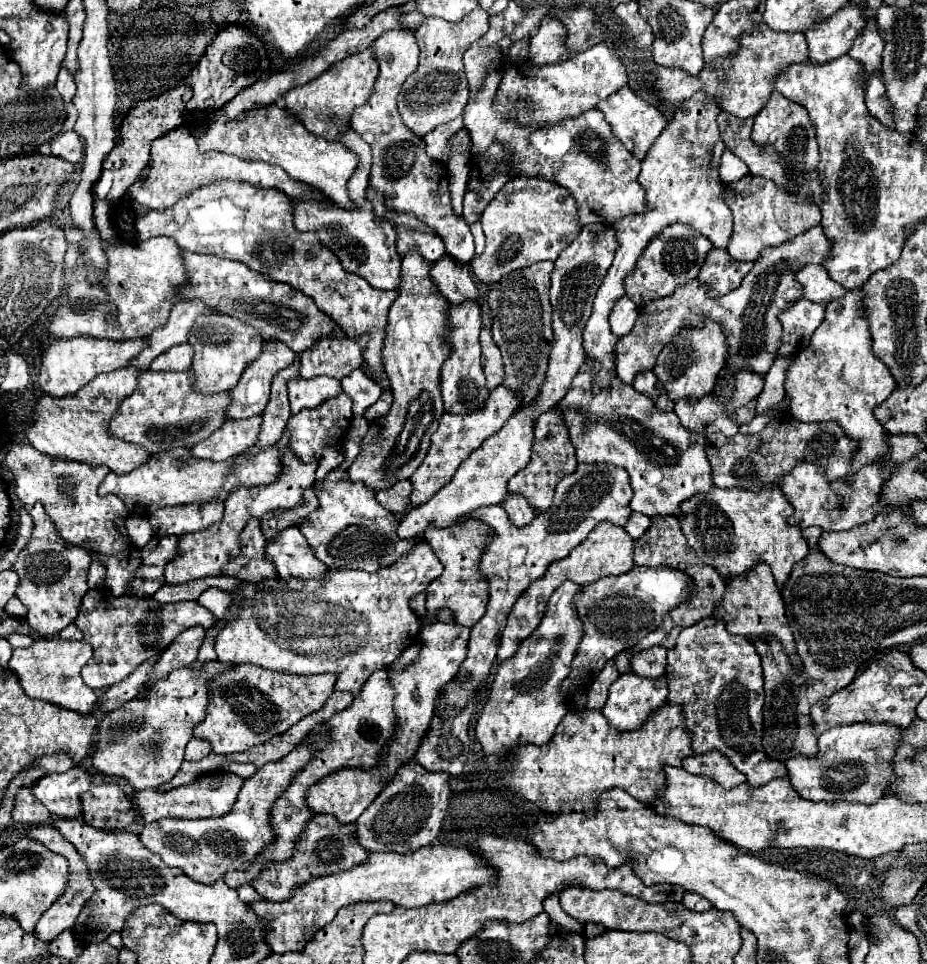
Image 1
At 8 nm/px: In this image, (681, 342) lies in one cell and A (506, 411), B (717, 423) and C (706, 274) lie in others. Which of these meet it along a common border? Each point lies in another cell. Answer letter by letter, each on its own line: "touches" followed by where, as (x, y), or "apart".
A: apart
B: touches (694, 400)
C: apart

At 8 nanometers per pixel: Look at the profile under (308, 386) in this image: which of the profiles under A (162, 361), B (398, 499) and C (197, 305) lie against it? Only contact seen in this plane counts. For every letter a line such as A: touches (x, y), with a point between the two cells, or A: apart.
A: apart
B: apart
C: apart

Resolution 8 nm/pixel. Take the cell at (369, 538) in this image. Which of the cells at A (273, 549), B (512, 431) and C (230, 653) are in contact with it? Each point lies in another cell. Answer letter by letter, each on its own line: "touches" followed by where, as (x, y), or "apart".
A: touches (312, 548)
B: touches (407, 537)
C: touches (379, 569)

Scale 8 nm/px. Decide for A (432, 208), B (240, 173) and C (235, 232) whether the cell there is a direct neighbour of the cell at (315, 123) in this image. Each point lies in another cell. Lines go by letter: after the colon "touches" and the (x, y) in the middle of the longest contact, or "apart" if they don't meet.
A: touches (373, 87)
B: apart
C: apart

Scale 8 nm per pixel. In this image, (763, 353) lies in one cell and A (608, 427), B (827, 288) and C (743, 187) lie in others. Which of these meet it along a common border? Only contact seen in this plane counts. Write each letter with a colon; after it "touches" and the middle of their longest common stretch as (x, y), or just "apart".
A: touches (622, 381)
B: touches (798, 272)
C: touches (785, 241)

